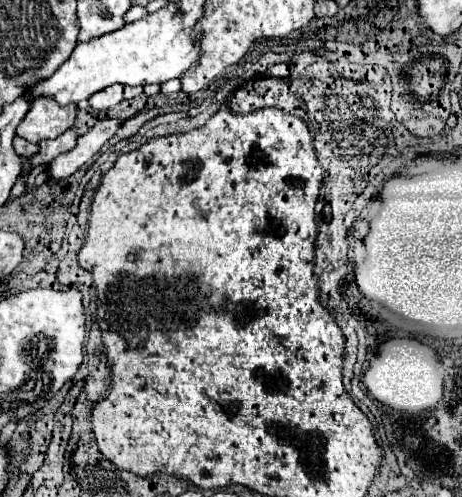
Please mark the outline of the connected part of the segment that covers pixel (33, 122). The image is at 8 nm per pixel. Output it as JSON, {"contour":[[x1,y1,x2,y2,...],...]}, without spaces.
{"contour":[[39,97,35,99,31,111,17,127,17,137,23,137,29,143,39,143,43,139,55,139,57,135,65,133,75,121,77,107,69,103,67,107,59,107,55,99]]}

